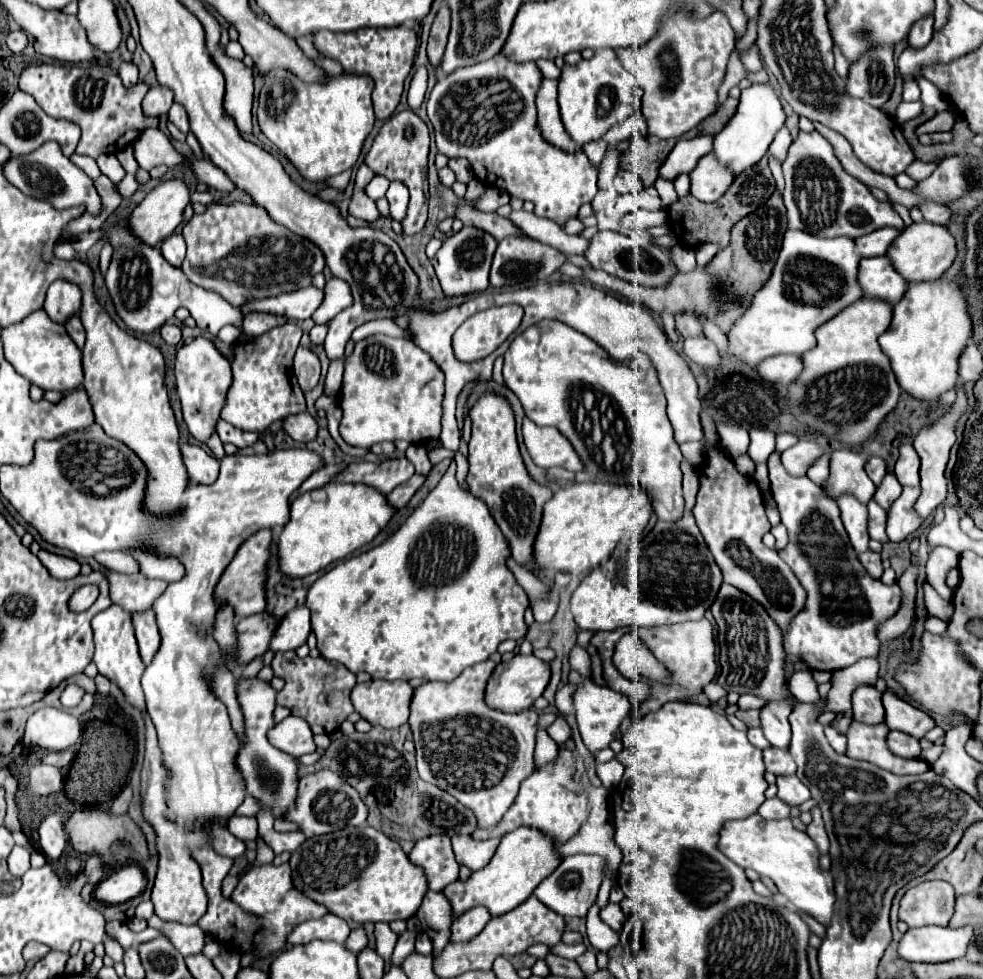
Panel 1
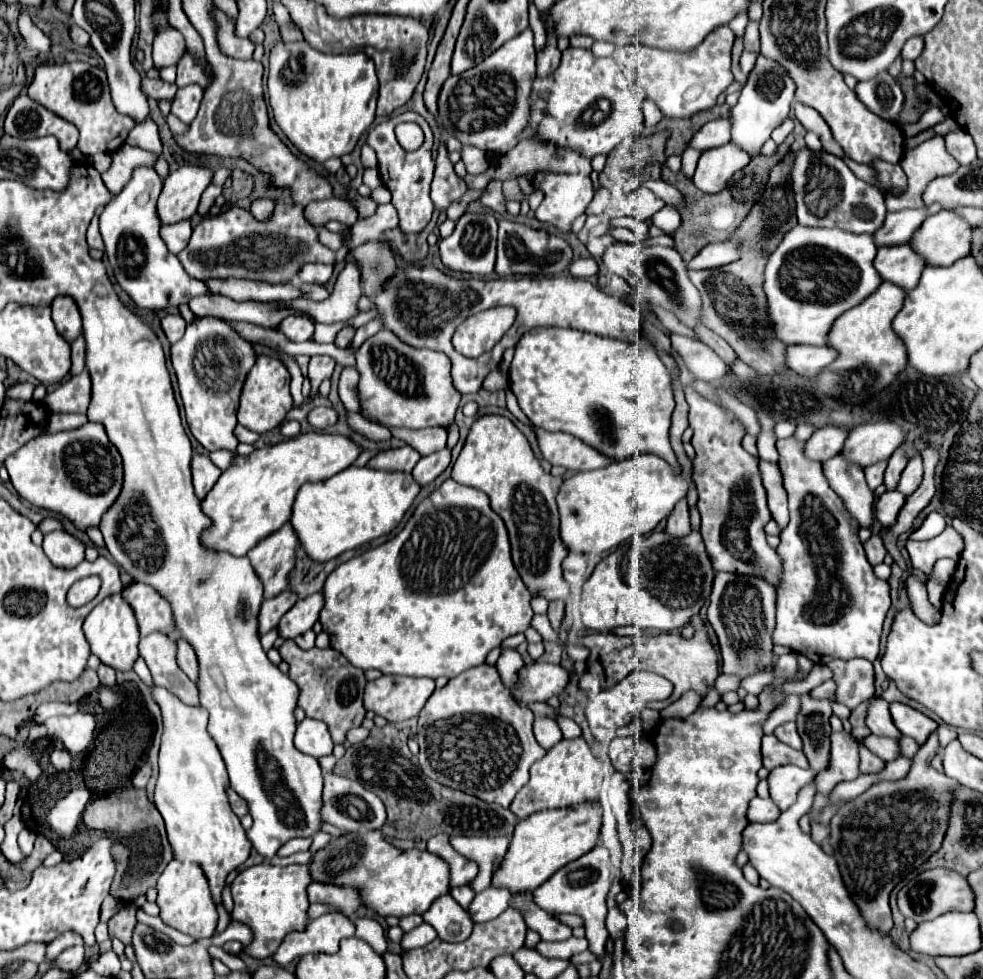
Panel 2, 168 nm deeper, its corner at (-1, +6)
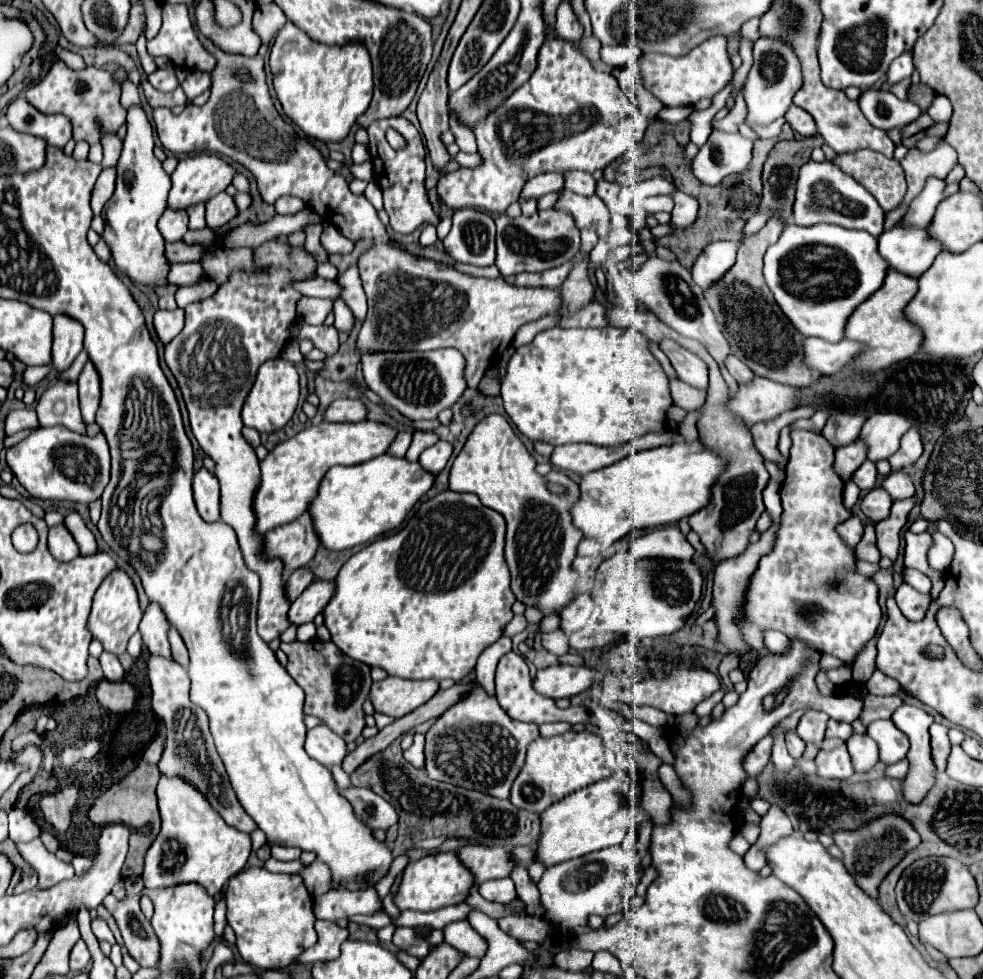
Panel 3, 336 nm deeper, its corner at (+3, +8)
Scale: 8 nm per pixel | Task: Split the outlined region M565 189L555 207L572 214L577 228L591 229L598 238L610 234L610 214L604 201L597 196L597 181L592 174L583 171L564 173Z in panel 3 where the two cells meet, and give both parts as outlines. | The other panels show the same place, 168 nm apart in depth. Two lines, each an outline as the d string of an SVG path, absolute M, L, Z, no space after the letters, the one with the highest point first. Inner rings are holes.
M583 171L564 173L565 190L575 192L581 196L597 195L597 181L592 174Z
M561 189L561 197L555 207L565 209L565 212L572 214L576 221L577 228L591 229L595 231L598 238L607 238L610 234L610 214L604 201L597 195L581 196L575 192Z

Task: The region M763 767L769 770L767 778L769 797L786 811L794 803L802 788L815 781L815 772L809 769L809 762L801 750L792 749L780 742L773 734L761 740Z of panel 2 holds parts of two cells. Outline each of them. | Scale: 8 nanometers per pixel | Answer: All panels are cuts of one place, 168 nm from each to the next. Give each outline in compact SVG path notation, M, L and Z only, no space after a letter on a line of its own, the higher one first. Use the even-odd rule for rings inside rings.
M774 733L765 735L761 740L761 756L763 767L769 771L784 765L795 765L802 769L809 769L809 762L802 749L792 749L780 742Z
M795 765L779 766L769 773L769 797L780 807L780 811L786 811L796 803L800 790L815 781L816 777L813 770Z

